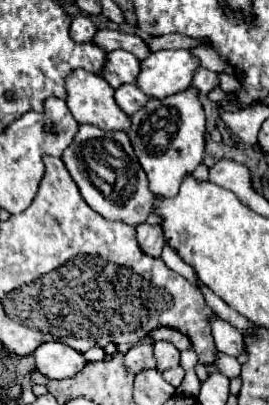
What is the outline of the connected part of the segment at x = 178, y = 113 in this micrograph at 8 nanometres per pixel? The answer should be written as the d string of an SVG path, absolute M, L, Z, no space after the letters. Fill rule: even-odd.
M187 89L183 93L165 97L165 99L151 99L143 109L139 109L131 117L131 129L127 131L133 149L137 153L137 159L147 175L149 181L149 191L155 195L161 195L165 199L171 199L177 195L181 181L195 171L195 167L203 161L203 149L205 149L205 115L203 107L197 99L197 89Z

